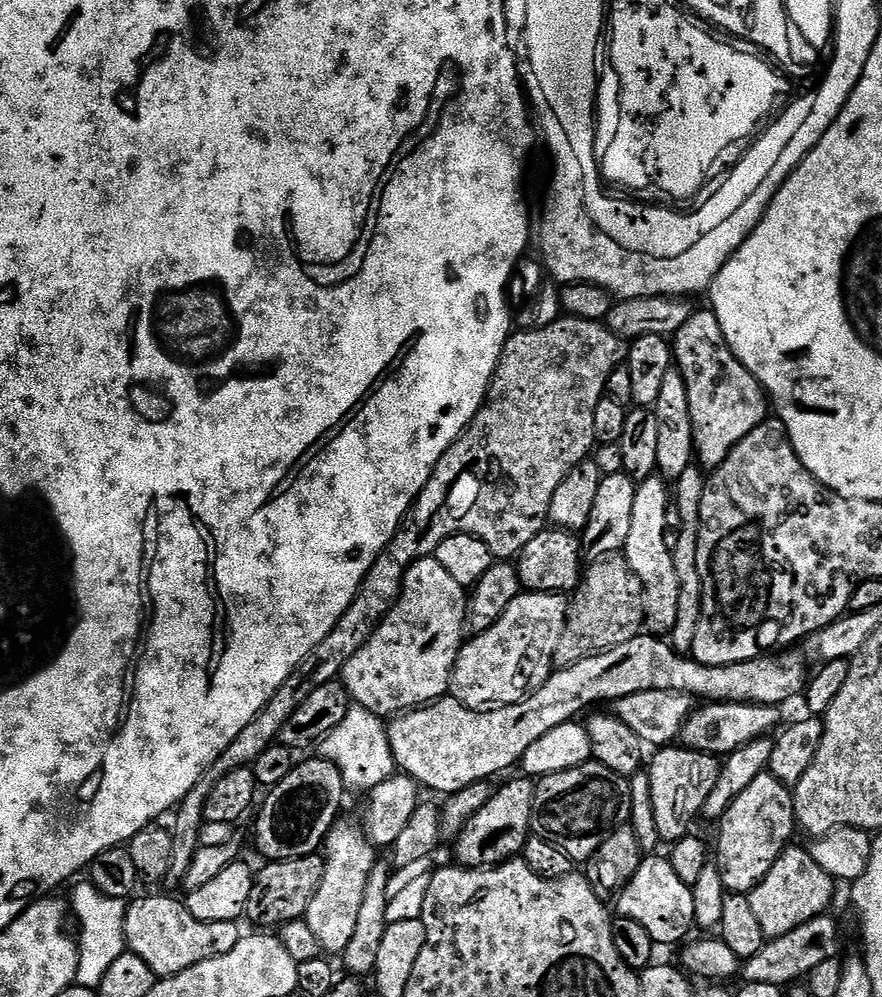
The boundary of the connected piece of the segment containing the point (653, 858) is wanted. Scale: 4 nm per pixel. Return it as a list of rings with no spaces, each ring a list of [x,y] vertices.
[[[648,854],[641,859],[638,870],[634,870],[634,878],[630,878],[630,882],[620,891],[614,901],[614,907],[619,915],[644,927],[646,934],[650,934],[653,945],[679,945],[689,939],[688,931],[696,924],[694,894],[692,885],[678,878],[671,859],[667,855],[660,855]]]

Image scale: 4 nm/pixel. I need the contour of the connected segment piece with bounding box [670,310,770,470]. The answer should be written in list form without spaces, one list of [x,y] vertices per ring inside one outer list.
[[[711,310],[693,311],[686,322],[676,331],[676,335],[671,337],[672,355],[675,367],[680,369],[682,378],[686,382],[686,398],[690,398],[690,422],[694,426],[694,446],[696,447],[694,456],[699,467],[711,470],[727,458],[730,450],[750,434],[759,424],[763,424],[770,416],[770,401],[764,391],[763,386],[742,366],[740,359],[730,350],[726,342],[726,334],[722,334],[722,326],[718,318]]]

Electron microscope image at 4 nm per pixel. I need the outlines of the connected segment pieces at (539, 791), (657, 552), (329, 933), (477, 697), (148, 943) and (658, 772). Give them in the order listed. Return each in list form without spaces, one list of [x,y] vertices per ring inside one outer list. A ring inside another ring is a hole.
[[[595,762],[539,777],[535,781],[535,786],[536,793],[532,799],[531,835],[550,842],[550,846],[558,846],[558,850],[565,852],[574,862],[587,862],[598,850],[598,846],[602,846],[605,838],[615,828],[621,827],[622,821],[630,814],[628,780],[614,774],[614,770]]]
[[[659,475],[639,481],[634,494],[634,514],[630,514],[630,538],[626,538],[622,549],[624,559],[642,582],[644,628],[652,634],[671,633],[678,618],[678,574],[674,574],[672,549],[666,546],[664,533],[669,506],[670,488]]]
[[[337,822],[328,831],[326,851],[323,853],[322,882],[314,898],[310,898],[306,913],[310,930],[314,930],[314,938],[318,938],[325,953],[344,953],[350,937],[354,935],[354,926],[358,923],[358,909],[362,906],[362,894],[366,890],[366,878],[370,878],[370,870],[378,863],[376,855],[377,849],[369,844],[367,836],[357,825],[355,828],[352,824]]]
[[[530,592],[516,596],[506,614],[485,632],[473,635],[460,649],[452,671],[451,699],[477,710],[516,704],[536,692],[554,671],[554,650],[566,630],[569,601],[558,592]]]
[[[144,896],[141,900],[133,899],[128,904],[128,913],[124,923],[124,943],[127,951],[138,954],[150,970],[154,970],[157,978],[167,978],[182,974],[182,970],[190,970],[190,966],[198,966],[198,962],[206,962],[210,958],[222,958],[222,954],[230,954],[234,946],[242,938],[240,924],[230,922],[202,922],[190,914],[187,903],[183,899],[175,900],[172,896]]]
[[[664,746],[657,752],[660,753],[653,760],[651,757],[646,768],[650,778],[650,798],[654,802],[654,822],[661,841],[675,842],[689,835],[691,828],[688,827],[703,813],[706,798],[710,798],[710,790],[714,790],[714,782],[720,777],[721,761],[683,746]]]

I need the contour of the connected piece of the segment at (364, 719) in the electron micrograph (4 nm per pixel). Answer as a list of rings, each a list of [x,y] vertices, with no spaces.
[[[354,704],[342,722],[319,741],[319,757],[332,761],[339,767],[345,787],[349,790],[369,792],[374,786],[395,775],[396,767],[393,752],[390,750],[388,731],[385,721],[372,711]]]

